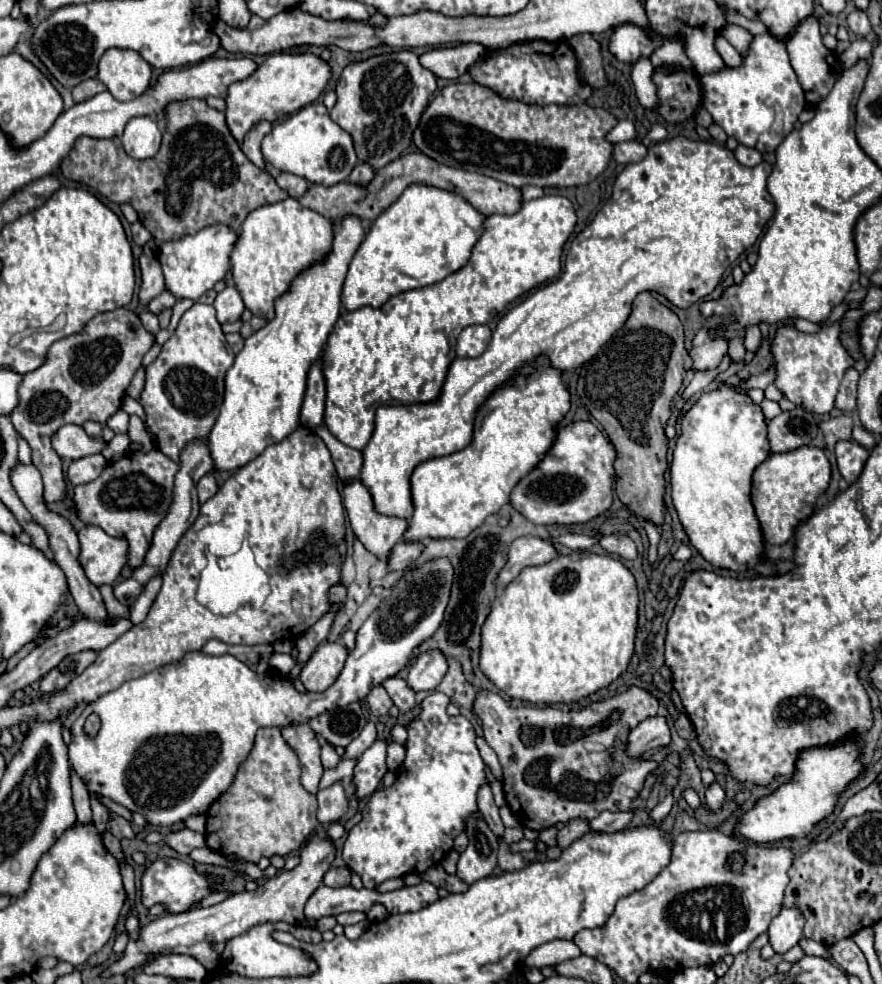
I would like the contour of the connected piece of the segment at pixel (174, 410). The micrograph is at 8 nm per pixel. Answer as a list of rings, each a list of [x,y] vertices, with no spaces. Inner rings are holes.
[[[195,302],[179,320],[173,336],[163,344],[157,360],[147,366],[141,406],[147,414],[147,426],[157,438],[157,448],[179,462],[179,450],[191,438],[205,438],[217,420],[223,402],[223,378],[233,364],[235,354],[225,342],[215,308]]]

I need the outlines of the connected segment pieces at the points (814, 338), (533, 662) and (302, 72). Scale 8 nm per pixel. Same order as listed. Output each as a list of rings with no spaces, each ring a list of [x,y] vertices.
[[[839,322],[821,326],[817,334],[801,334],[791,326],[781,326],[773,338],[773,360],[777,364],[775,386],[797,406],[815,414],[827,414],[835,406],[839,382],[847,368],[853,366],[851,356],[839,340]]]
[[[579,552],[525,568],[491,606],[481,628],[481,672],[507,696],[533,704],[579,702],[581,698],[607,688],[627,668],[637,630],[637,586],[633,574],[621,560],[607,554]]]
[[[275,52],[271,54],[249,78],[235,82],[229,86],[229,94],[225,98],[227,102],[227,126],[237,142],[243,140],[243,136],[249,132],[249,128],[259,120],[277,122],[285,118],[287,114],[293,114],[301,110],[303,106],[315,102],[325,86],[331,80],[331,66],[327,60],[303,52],[303,54],[289,54],[289,52]]]

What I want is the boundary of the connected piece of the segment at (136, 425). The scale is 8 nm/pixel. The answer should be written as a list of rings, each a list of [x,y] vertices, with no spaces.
[[[135,414],[131,416],[131,422],[129,422],[129,438],[131,438],[131,442],[137,442],[137,444],[143,446],[141,452],[147,452],[147,450],[153,448],[151,440],[147,438],[147,432],[143,428],[143,422]]]

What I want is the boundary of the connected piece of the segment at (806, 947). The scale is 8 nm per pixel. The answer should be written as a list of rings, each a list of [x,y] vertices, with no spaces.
[[[801,938],[799,940],[799,946],[803,948],[805,956],[823,956],[823,958],[829,958],[829,952],[823,944],[815,942],[815,940],[809,940],[809,938]]]

